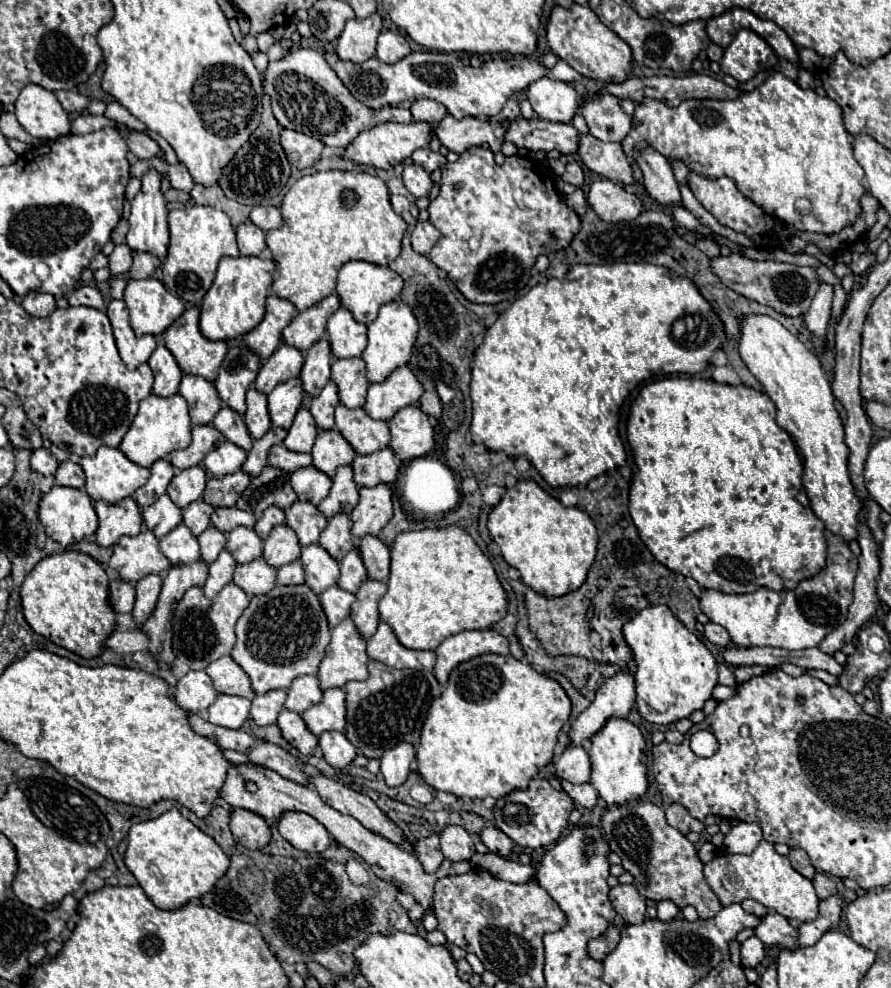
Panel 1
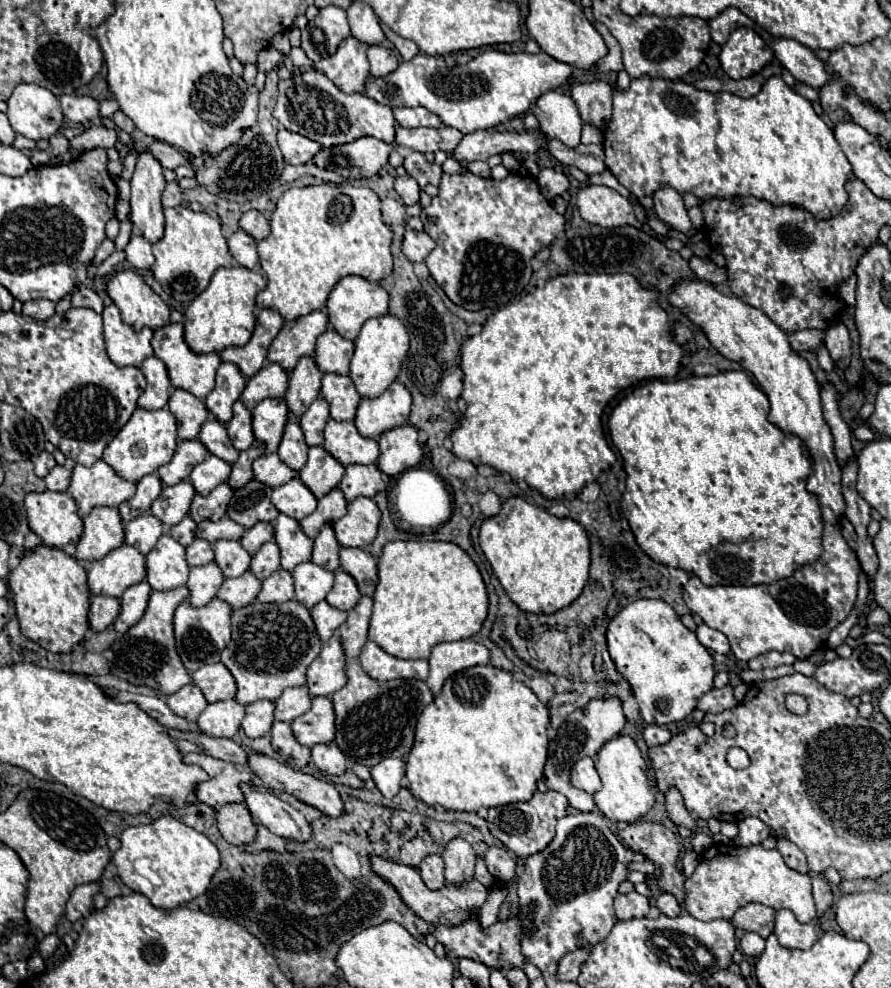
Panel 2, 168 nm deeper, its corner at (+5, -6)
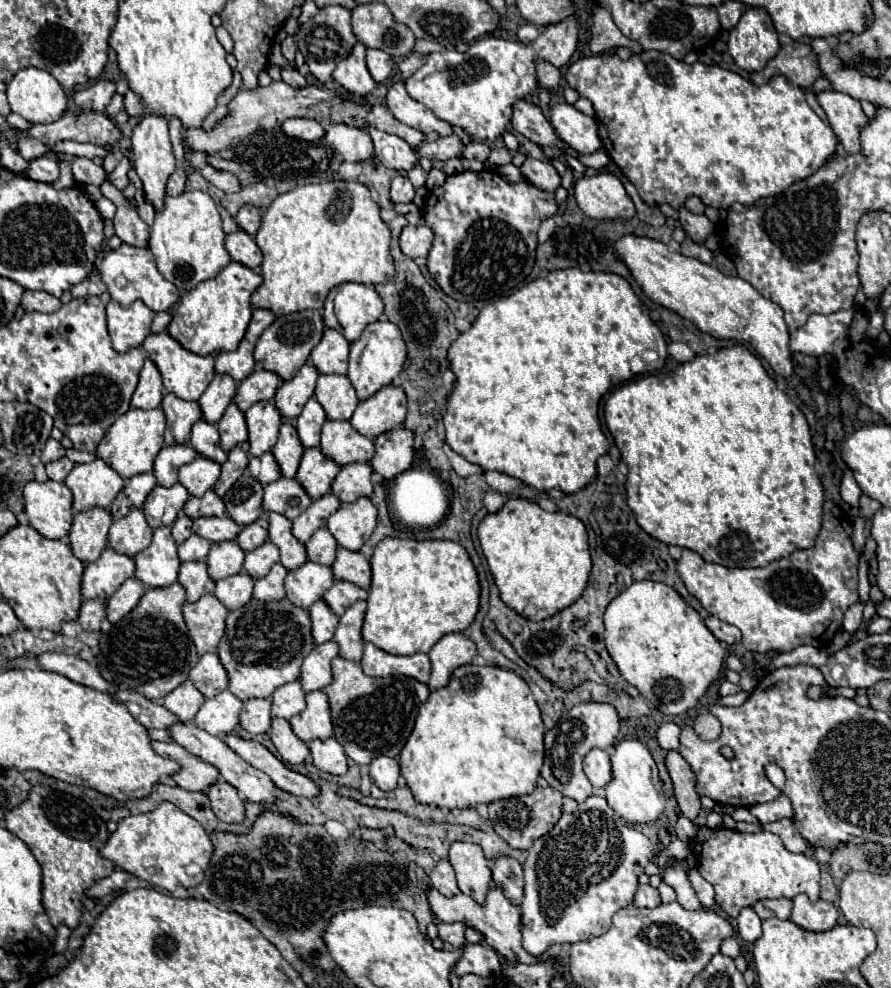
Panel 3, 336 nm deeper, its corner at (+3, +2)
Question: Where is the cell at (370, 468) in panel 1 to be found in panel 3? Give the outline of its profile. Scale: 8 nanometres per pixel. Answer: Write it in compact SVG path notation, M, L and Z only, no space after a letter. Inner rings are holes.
M369 463L343 465L339 475L333 481L331 491L343 503L353 503L357 497L371 497L371 493L373 493L371 475L373 475L373 469Z

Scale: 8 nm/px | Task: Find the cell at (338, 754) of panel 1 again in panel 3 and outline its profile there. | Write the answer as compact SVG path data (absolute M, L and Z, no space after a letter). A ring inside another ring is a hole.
M335 737L329 739L315 739L309 743L313 765L319 767L321 771L333 773L333 775L343 775L347 773L347 755L343 747L335 741Z

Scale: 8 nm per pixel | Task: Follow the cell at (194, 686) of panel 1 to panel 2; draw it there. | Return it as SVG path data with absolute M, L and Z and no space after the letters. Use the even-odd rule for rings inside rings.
M191 683L191 685L185 685L183 689L179 689L177 693L173 693L173 695L169 695L167 699L167 705L169 705L169 709L175 713L175 715L179 715L179 717L183 717L183 719L187 719L187 721L197 721L197 717L203 713L203 709L207 707L207 701L205 701L205 697L203 697L203 693Z

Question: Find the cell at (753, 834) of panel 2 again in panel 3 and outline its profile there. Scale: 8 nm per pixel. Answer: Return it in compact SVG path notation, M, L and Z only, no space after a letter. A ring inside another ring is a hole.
M785 795L777 797L777 799L775 799L775 801L771 801L771 803L753 805L749 811L759 819L759 823L761 823L761 825L769 825L769 823L779 821L779 819L783 819L783 817L793 817L791 801L789 801Z

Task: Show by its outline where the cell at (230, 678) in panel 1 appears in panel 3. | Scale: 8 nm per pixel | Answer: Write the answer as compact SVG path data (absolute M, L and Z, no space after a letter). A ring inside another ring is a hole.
M205 653L191 669L189 679L205 697L215 697L229 687L227 671L215 653Z

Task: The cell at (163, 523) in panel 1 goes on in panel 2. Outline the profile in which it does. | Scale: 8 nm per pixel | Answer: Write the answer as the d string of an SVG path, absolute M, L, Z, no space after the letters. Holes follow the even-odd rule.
M151 513L141 515L125 525L125 543L139 549L139 553L143 555L147 555L155 547L161 535L163 535L163 525Z

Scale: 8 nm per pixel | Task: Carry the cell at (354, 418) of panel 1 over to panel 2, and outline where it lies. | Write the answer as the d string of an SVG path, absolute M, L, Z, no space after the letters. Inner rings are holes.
M327 421L323 449L335 457L343 467L347 465L371 465L379 457L379 445L375 439L359 435L353 421Z

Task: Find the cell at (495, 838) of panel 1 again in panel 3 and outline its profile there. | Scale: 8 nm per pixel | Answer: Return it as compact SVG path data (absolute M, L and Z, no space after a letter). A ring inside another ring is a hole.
M501 855L493 861L491 873L493 873L495 885L505 893L505 897L513 905L519 905L523 899L523 867L521 867L521 863L515 861L513 857Z

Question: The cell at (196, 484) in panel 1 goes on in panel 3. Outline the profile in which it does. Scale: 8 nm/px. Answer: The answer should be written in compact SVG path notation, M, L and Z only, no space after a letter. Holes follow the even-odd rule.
M175 483L171 487L157 485L147 495L145 505L143 505L143 513L153 529L165 527L165 525L169 527L177 519L177 515L183 509L187 499L189 499L189 491L181 483Z

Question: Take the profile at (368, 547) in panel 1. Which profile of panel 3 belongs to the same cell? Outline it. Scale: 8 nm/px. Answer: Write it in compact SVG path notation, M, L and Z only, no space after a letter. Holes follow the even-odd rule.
M339 547L337 559L333 563L333 575L335 579L349 581L361 589L369 589L371 585L371 565L369 559L359 551L349 551Z

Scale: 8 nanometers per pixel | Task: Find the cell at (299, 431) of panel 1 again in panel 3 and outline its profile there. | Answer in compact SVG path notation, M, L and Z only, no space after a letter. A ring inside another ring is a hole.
M283 423L281 425L281 433L279 433L279 441L275 445L275 449L271 451L277 465L281 467L283 477L295 477L297 469L299 469L299 461L305 453L297 429L291 423Z

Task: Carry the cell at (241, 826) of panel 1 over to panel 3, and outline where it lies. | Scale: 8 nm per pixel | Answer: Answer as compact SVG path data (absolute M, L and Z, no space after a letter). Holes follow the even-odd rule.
M217 781L209 789L209 799L213 813L223 823L243 823L245 817L245 801L241 799L239 791L233 785L227 785L227 781Z

